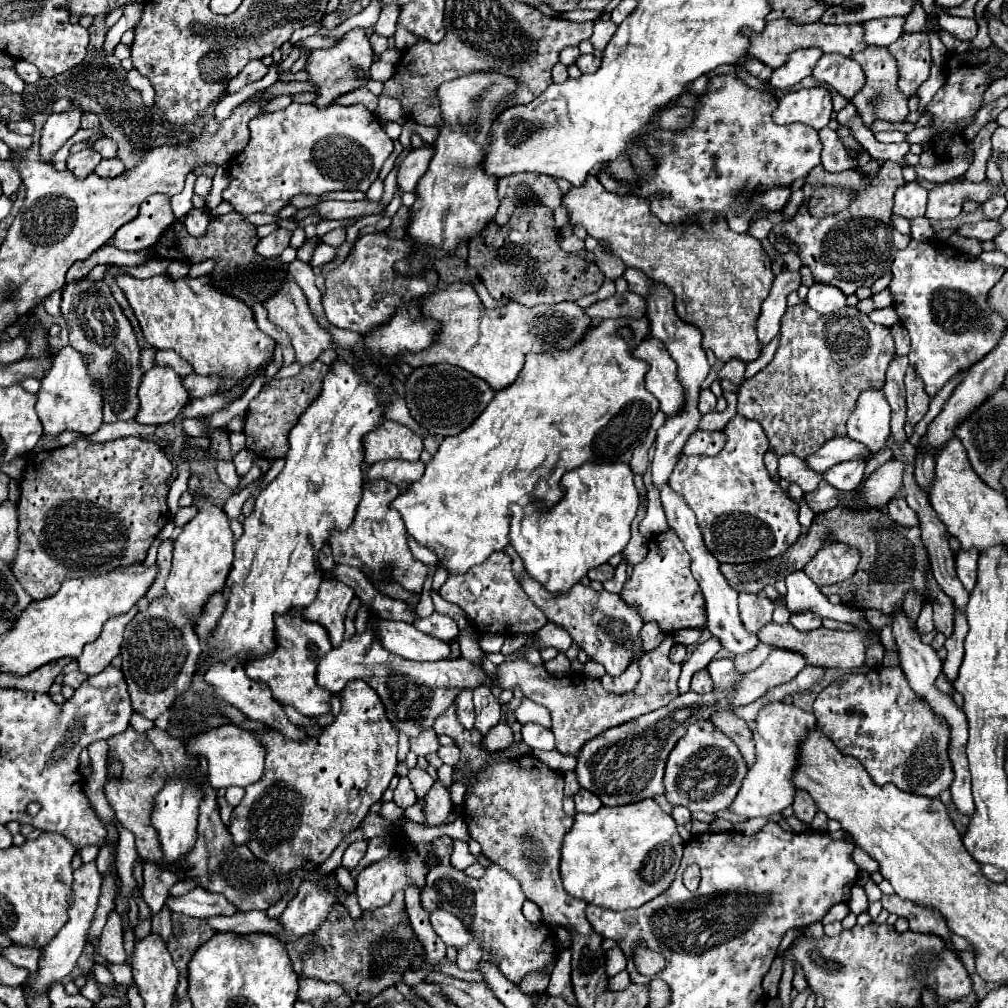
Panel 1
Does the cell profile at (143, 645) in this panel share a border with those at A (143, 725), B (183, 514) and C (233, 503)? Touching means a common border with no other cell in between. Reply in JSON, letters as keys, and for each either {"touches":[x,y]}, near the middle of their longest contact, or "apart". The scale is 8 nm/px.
{"A":{"touches":[143,715]},"B":{"touches":[194,516]},"C":{"touches":[225,512]}}

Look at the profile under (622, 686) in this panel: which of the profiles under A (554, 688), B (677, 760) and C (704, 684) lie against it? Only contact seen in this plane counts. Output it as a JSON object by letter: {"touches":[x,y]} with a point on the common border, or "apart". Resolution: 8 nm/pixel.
{"A":{"touches":[629,689]},"B":"apart","C":"apart"}

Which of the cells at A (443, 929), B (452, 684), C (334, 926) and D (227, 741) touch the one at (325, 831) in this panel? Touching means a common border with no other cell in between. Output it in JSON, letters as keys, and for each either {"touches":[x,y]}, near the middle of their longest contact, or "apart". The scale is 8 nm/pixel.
{"A":"apart","B":{"touches":[377,696]},"C":"apart","D":{"touches":[264,760]}}

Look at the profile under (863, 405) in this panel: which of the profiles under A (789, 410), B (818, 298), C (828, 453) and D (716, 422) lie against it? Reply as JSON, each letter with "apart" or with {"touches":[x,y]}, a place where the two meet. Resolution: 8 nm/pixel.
{"A":{"touches":[856,403]},"B":"apart","C":{"touches":[859,443]},"D":"apart"}

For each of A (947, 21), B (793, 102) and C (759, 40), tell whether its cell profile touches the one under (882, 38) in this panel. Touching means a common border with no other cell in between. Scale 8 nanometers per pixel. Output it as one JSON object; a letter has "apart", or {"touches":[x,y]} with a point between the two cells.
{"A":"apart","B":"apart","C":{"touches":[863,36]}}

